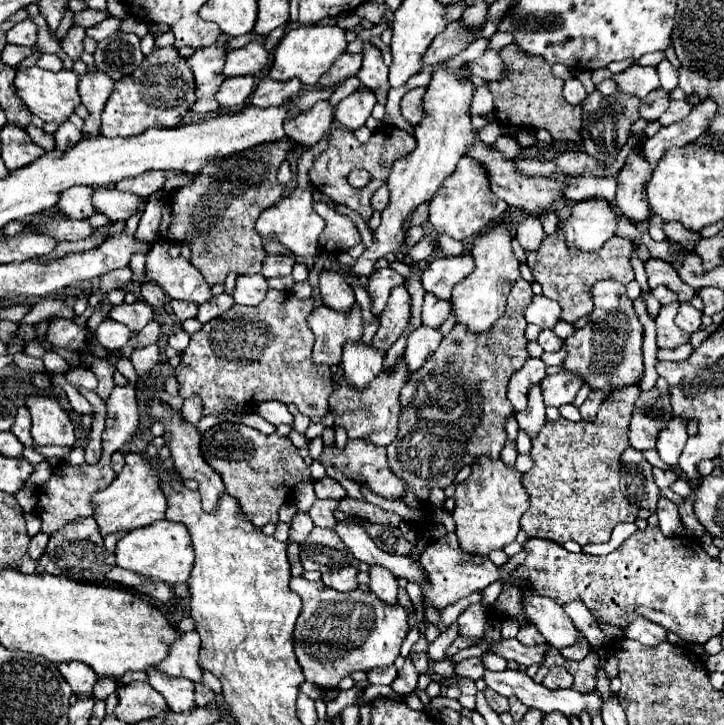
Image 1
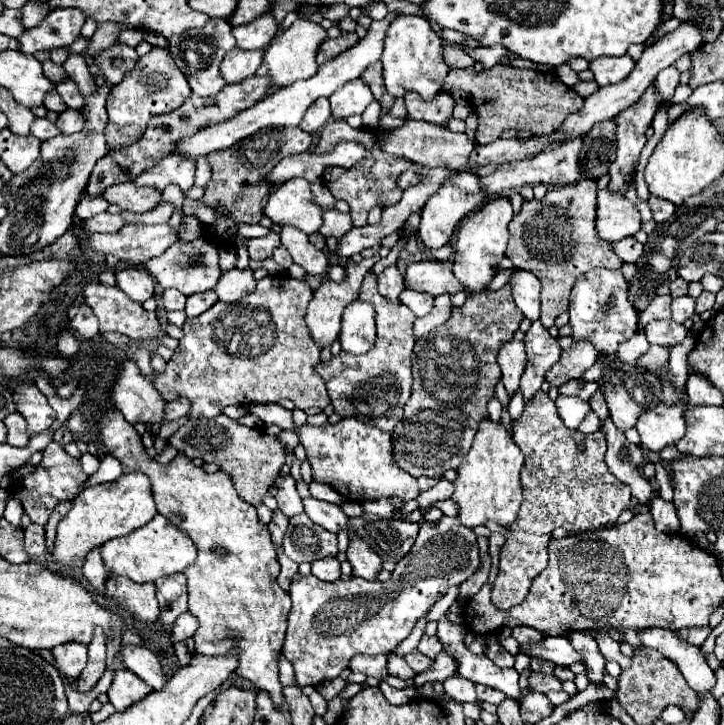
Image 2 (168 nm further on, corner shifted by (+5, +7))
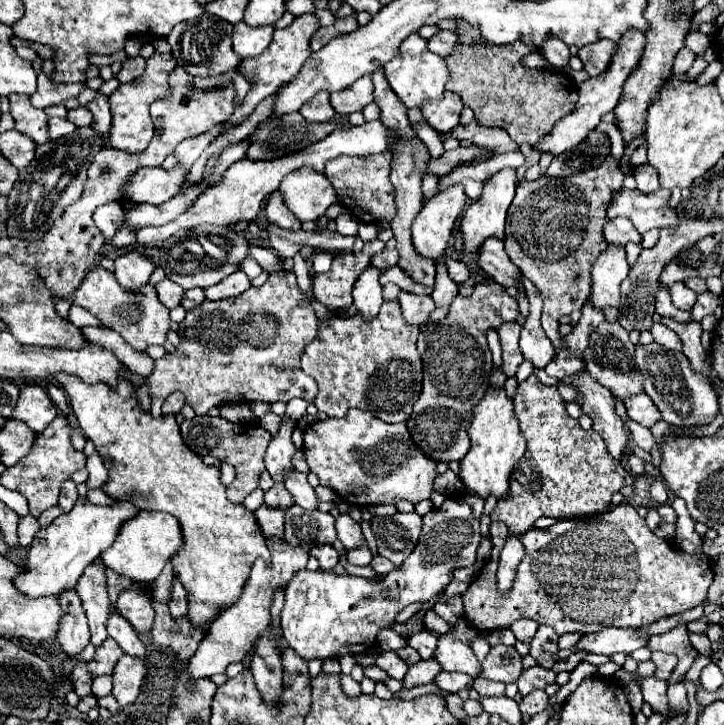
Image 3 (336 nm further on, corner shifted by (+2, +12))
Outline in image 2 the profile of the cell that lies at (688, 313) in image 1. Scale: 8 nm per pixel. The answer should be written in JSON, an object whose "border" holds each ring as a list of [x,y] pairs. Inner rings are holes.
{"border":[[[674,297],[672,299],[672,321],[676,323],[684,323],[686,319],[692,319],[694,315],[694,307],[696,301],[692,297]]]}

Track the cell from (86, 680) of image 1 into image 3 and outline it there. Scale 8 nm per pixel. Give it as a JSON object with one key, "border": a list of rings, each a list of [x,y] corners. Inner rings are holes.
{"border":[[[71,588],[59,594],[59,604],[65,616],[61,618],[61,624],[59,624],[57,642],[61,644],[67,656],[75,656],[89,644],[89,628],[87,628],[85,612],[81,608],[81,598]]]}

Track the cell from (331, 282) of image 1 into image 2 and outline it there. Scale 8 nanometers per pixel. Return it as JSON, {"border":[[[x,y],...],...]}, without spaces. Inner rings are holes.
{"border":[[[286,225],[282,227],[280,239],[282,239],[282,245],[288,249],[288,253],[292,255],[294,263],[300,265],[308,275],[326,277],[330,269],[328,257],[308,241],[306,233],[300,233],[296,227]]]}

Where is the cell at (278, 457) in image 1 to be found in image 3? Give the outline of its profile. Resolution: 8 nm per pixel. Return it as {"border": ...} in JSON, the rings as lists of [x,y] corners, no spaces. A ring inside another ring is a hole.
{"border":[[[195,416],[193,420],[185,420],[181,424],[181,436],[183,442],[199,456],[215,456],[221,462],[227,462],[231,466],[235,466],[237,470],[237,478],[231,482],[231,486],[227,488],[227,496],[231,502],[239,504],[243,502],[243,498],[253,492],[253,488],[259,486],[259,474],[265,470],[263,464],[263,454],[269,446],[271,434],[261,428],[261,426],[253,426],[253,424],[233,424],[223,420],[221,416],[211,418],[211,416]]]}

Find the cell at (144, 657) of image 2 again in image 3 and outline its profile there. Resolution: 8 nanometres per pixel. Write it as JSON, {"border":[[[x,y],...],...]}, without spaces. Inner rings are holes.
{"border":[[[111,612],[109,614],[107,632],[123,648],[125,654],[145,658],[145,644],[139,640],[139,636],[133,630],[133,626],[121,614],[117,614],[117,612]]]}

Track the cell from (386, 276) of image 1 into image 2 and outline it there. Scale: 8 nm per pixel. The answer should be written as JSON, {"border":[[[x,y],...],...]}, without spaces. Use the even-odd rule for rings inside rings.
{"border":[[[368,273],[362,281],[359,293],[361,300],[372,303],[375,308],[378,337],[374,349],[366,355],[350,355],[342,351],[338,357],[320,363],[316,367],[316,373],[320,373],[326,381],[328,397],[340,417],[356,417],[358,421],[374,425],[382,431],[392,431],[402,419],[402,409],[410,399],[410,357],[416,341],[412,335],[412,325],[416,315],[406,305],[392,305],[390,301],[386,301],[378,293],[376,279],[378,277],[374,273]]]}

